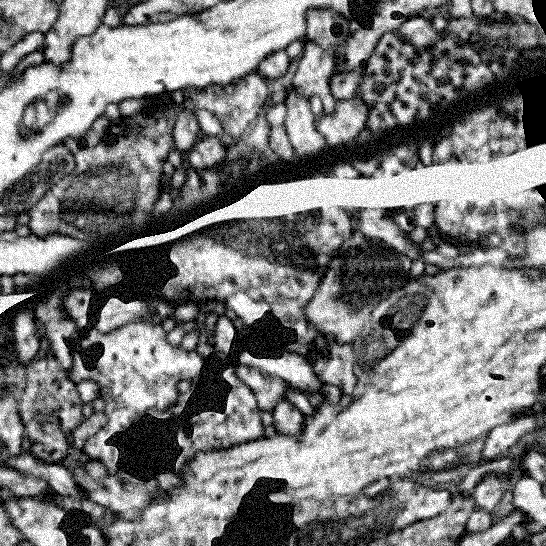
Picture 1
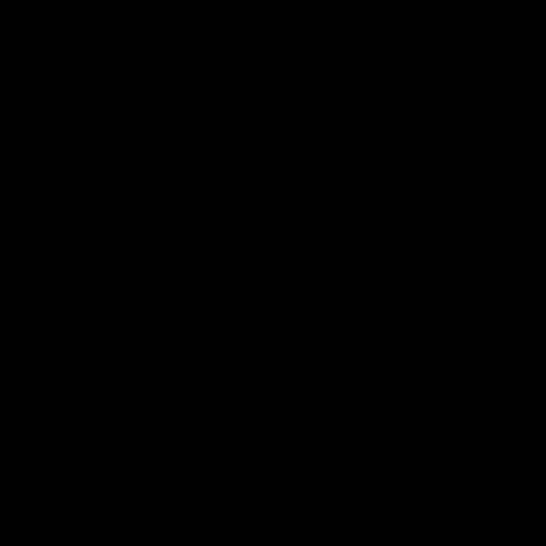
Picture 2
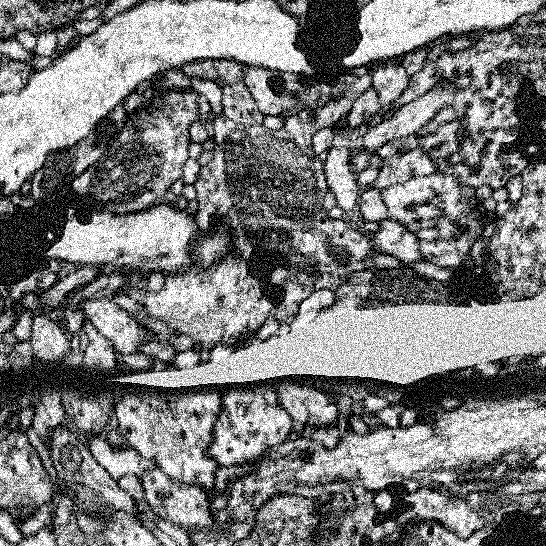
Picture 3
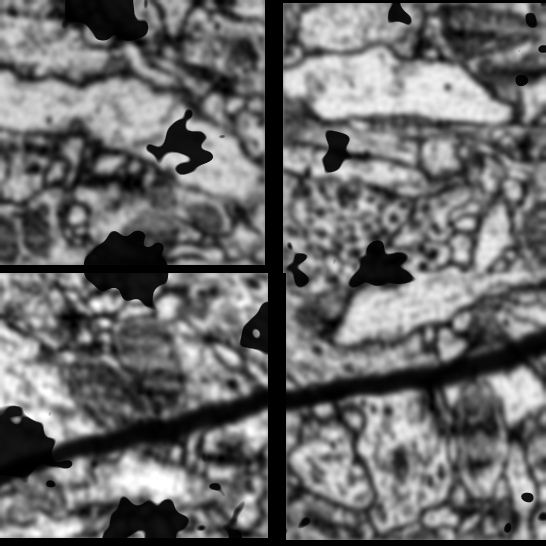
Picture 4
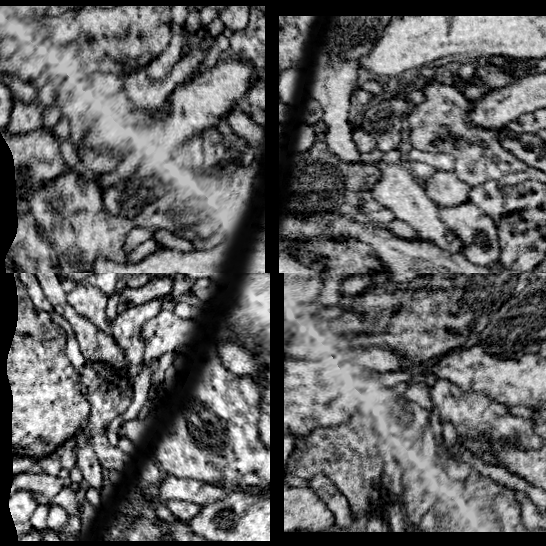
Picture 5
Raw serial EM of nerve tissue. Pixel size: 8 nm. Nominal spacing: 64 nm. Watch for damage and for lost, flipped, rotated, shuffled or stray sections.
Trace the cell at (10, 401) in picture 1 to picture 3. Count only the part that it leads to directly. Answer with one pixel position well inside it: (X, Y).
(50, 412)

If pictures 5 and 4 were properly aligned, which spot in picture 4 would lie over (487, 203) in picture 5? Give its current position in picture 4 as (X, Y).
(435, 260)

